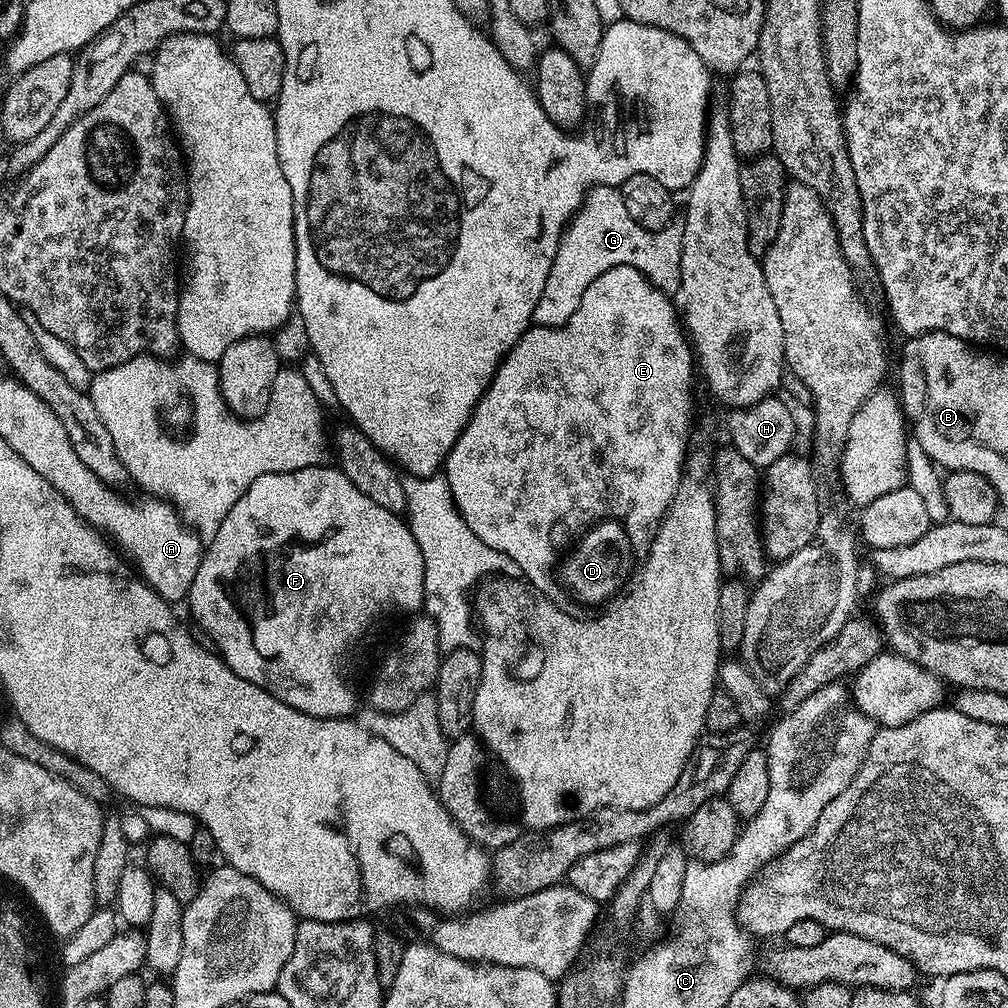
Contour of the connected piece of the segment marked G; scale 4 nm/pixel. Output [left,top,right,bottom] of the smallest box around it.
[532,184,684,328]

